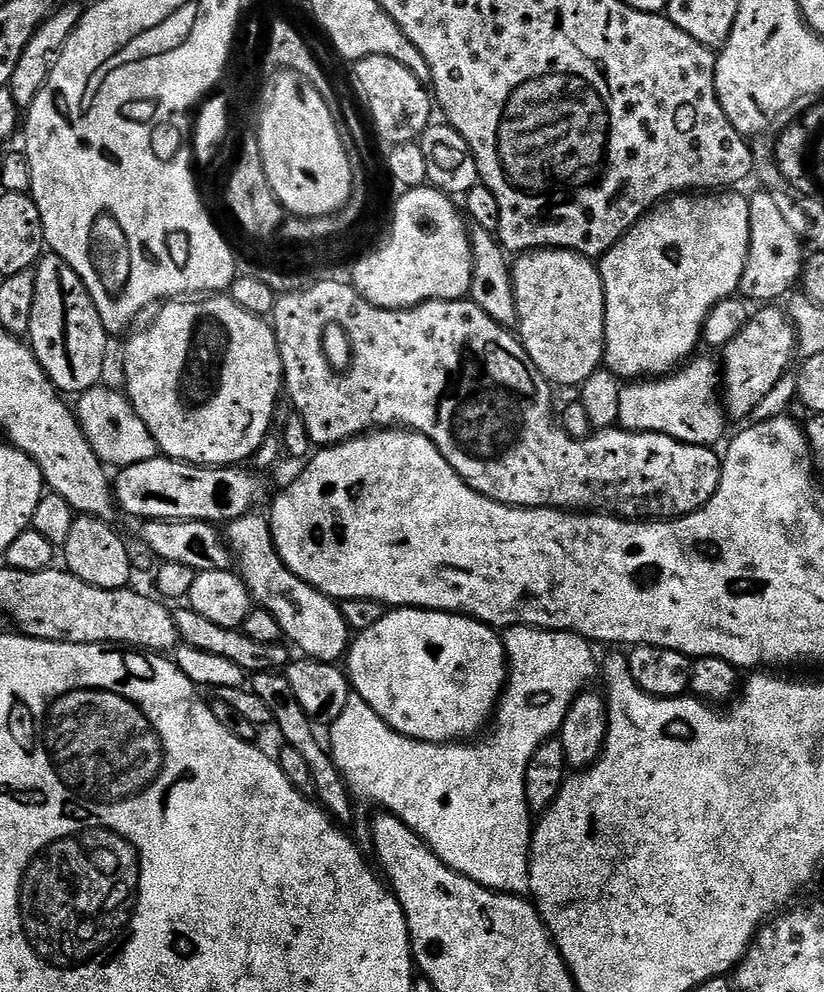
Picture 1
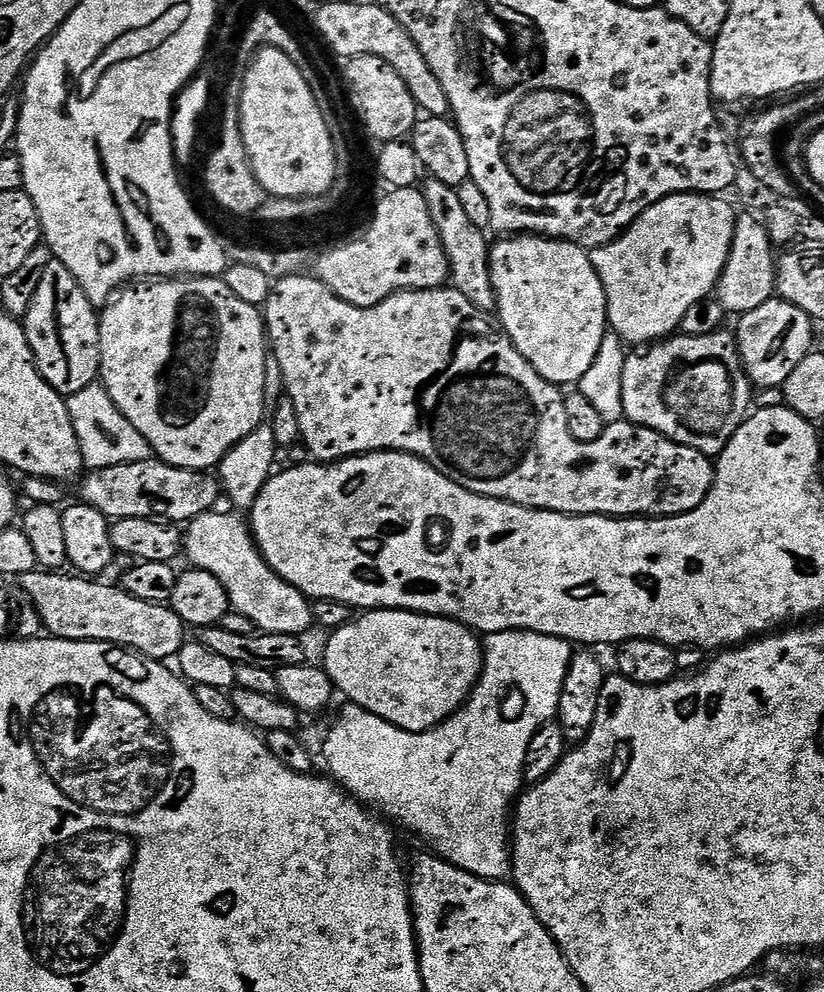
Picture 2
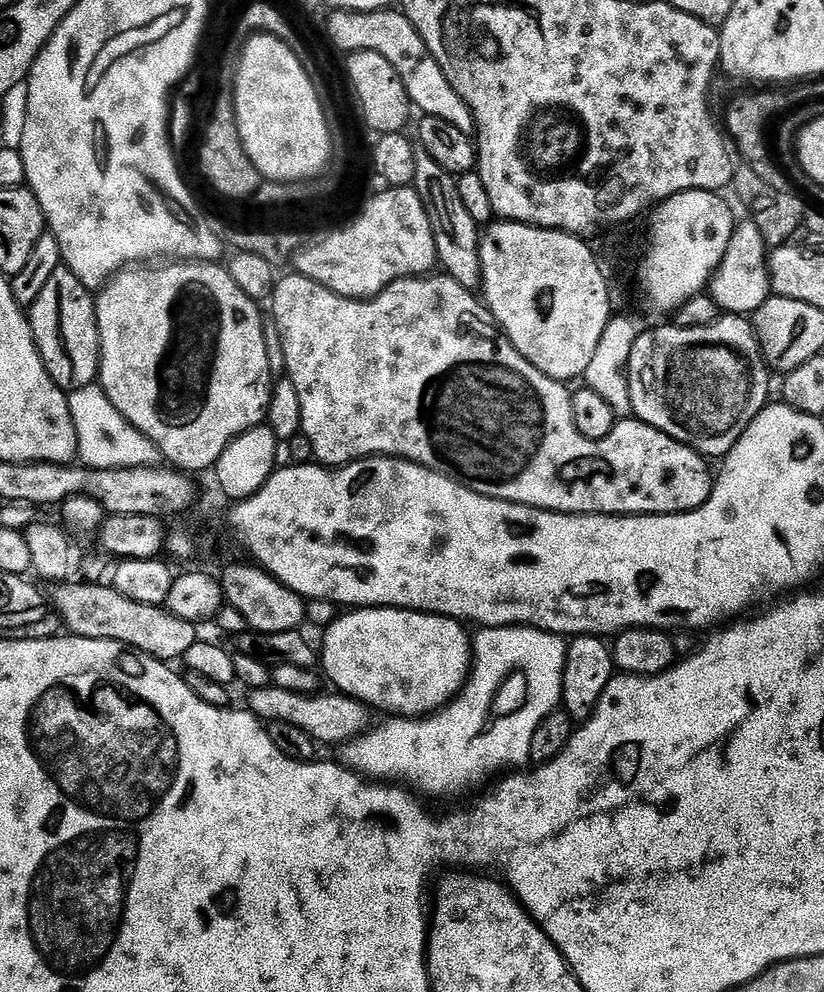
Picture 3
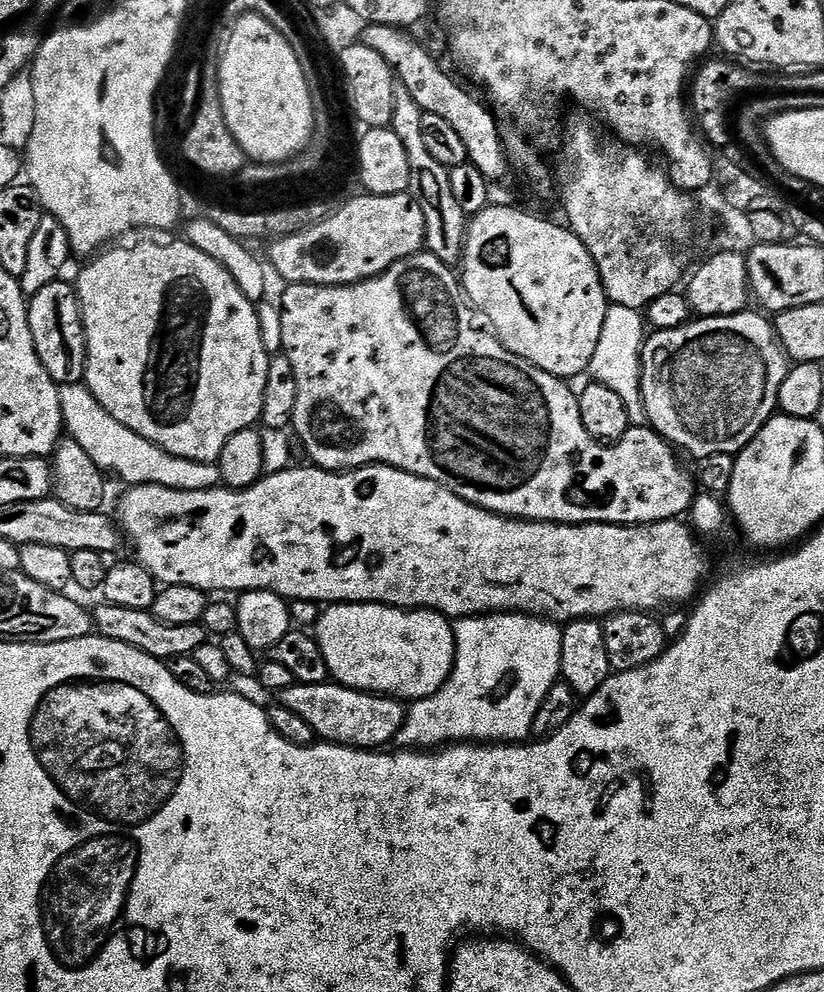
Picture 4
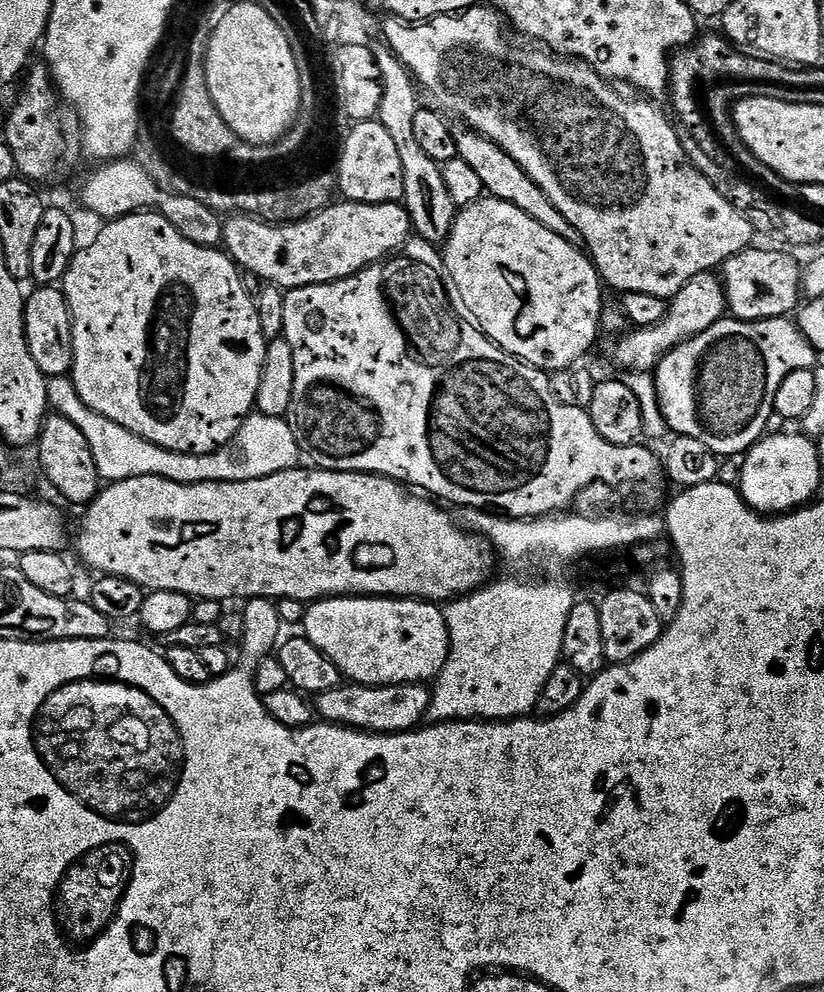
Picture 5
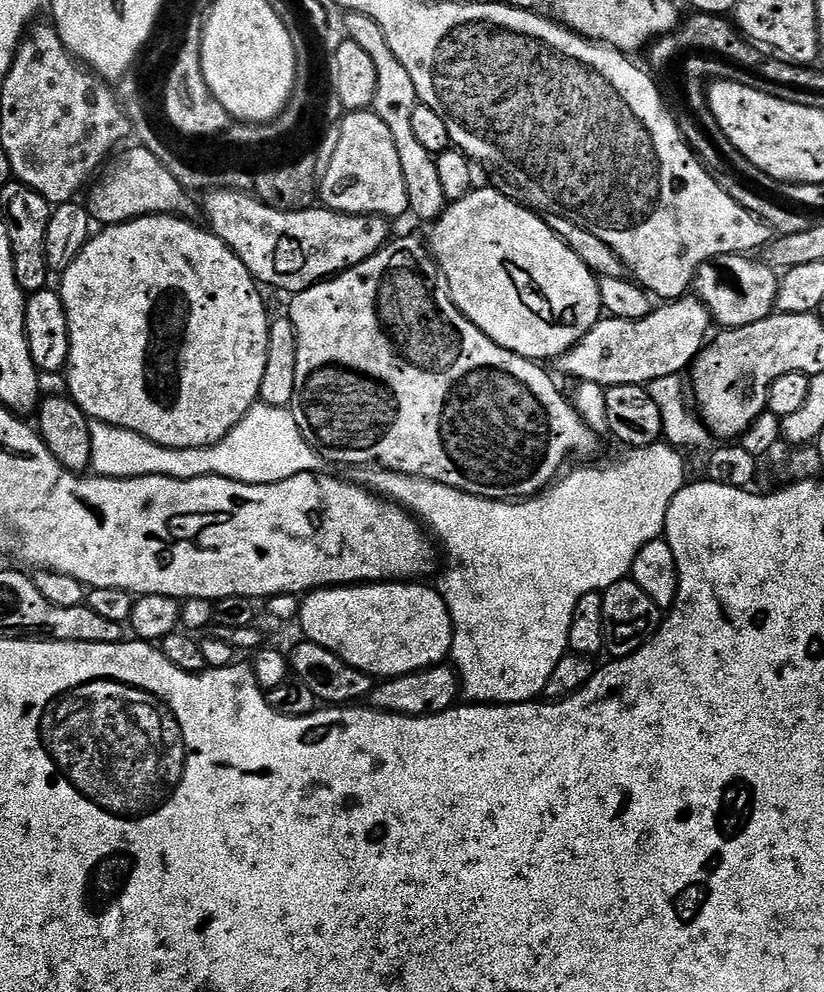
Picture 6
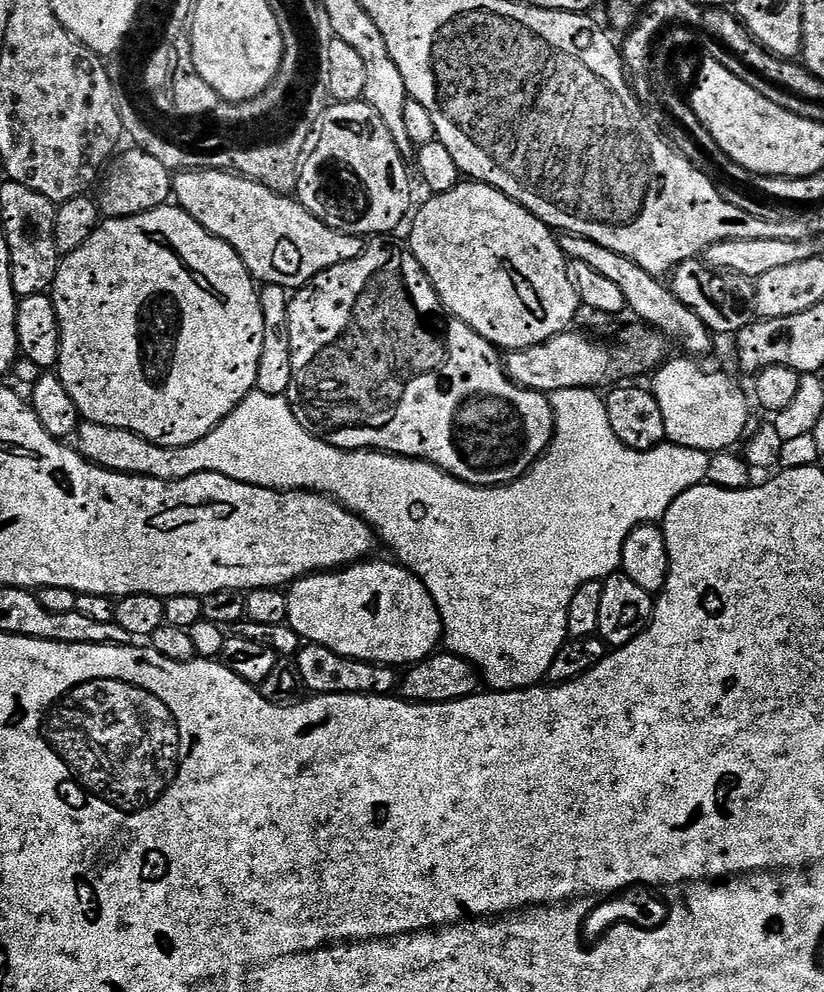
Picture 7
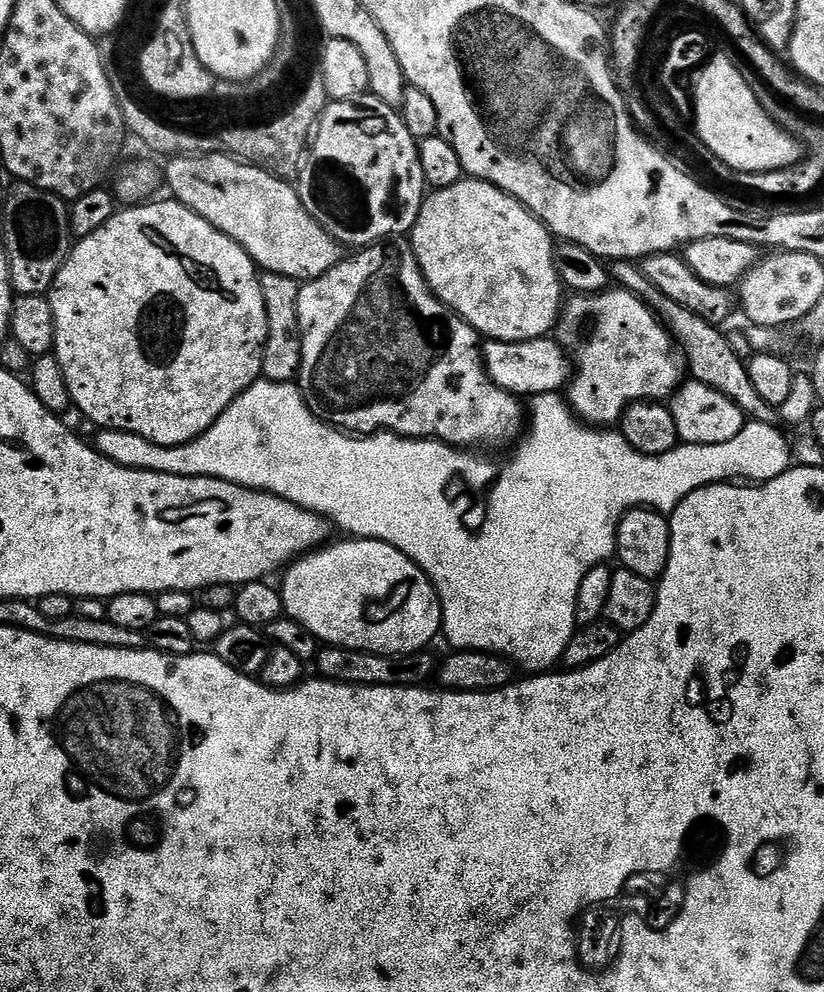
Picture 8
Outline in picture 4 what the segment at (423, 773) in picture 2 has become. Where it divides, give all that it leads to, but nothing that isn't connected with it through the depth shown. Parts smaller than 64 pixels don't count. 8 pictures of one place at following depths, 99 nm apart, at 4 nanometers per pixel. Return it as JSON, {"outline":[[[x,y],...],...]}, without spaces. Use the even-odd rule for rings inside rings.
{"outline":[[[493,612],[457,619],[454,631],[456,661],[447,682],[434,694],[411,701],[395,743],[404,750],[439,750],[461,742],[515,744],[527,741],[532,736],[534,714],[538,714],[542,698],[546,698],[550,686],[561,679],[561,625],[543,616],[530,616],[522,612]]]}

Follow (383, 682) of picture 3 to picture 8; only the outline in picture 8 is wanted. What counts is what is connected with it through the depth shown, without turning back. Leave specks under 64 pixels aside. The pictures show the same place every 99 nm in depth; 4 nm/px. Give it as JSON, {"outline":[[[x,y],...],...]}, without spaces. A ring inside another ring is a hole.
{"outline":[[[355,538],[340,539],[344,540],[338,541],[337,544],[335,544],[335,542],[329,542],[293,560],[291,564],[283,569],[282,575],[284,575],[284,581],[279,581],[278,587],[280,589],[280,597],[284,603],[287,619],[306,626],[306,630],[310,630],[310,634],[314,634],[317,641],[324,646],[362,650],[363,652],[373,652],[374,654],[382,654],[383,656],[425,651],[425,649],[429,647],[428,643],[430,643],[435,636],[439,637],[441,635],[444,626],[440,595],[434,590],[434,586],[430,582],[428,575],[426,575],[414,561],[410,558],[406,558],[406,554],[402,554],[402,550],[394,550],[394,546],[390,546],[386,542],[357,540]]]}

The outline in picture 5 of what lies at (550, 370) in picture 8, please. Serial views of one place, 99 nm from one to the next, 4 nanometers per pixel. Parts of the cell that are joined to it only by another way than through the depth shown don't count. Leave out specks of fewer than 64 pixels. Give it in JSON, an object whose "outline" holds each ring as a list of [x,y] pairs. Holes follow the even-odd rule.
{"outline":[[[715,271],[703,272],[690,278],[690,282],[682,286],[680,293],[672,297],[662,323],[649,328],[636,328],[632,333],[629,331],[621,335],[617,339],[621,340],[612,348],[612,356],[628,372],[652,372],[660,359],[674,350],[674,346],[702,334],[702,330],[710,330],[710,326],[725,319],[727,312],[728,299],[724,293],[723,279]]]}

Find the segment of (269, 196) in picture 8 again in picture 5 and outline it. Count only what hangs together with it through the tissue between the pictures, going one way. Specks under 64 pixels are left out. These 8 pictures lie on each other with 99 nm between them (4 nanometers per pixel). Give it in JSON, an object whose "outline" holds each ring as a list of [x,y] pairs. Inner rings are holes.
{"outline":[[[333,202],[316,216],[308,220],[299,220],[297,224],[269,224],[267,220],[257,220],[255,216],[232,214],[223,221],[223,226],[223,247],[237,265],[242,266],[245,273],[253,272],[258,279],[269,280],[270,283],[284,288],[283,290],[345,280],[347,276],[361,272],[371,264],[379,264],[381,260],[403,249],[414,232],[408,210],[400,202],[394,204]]]}

